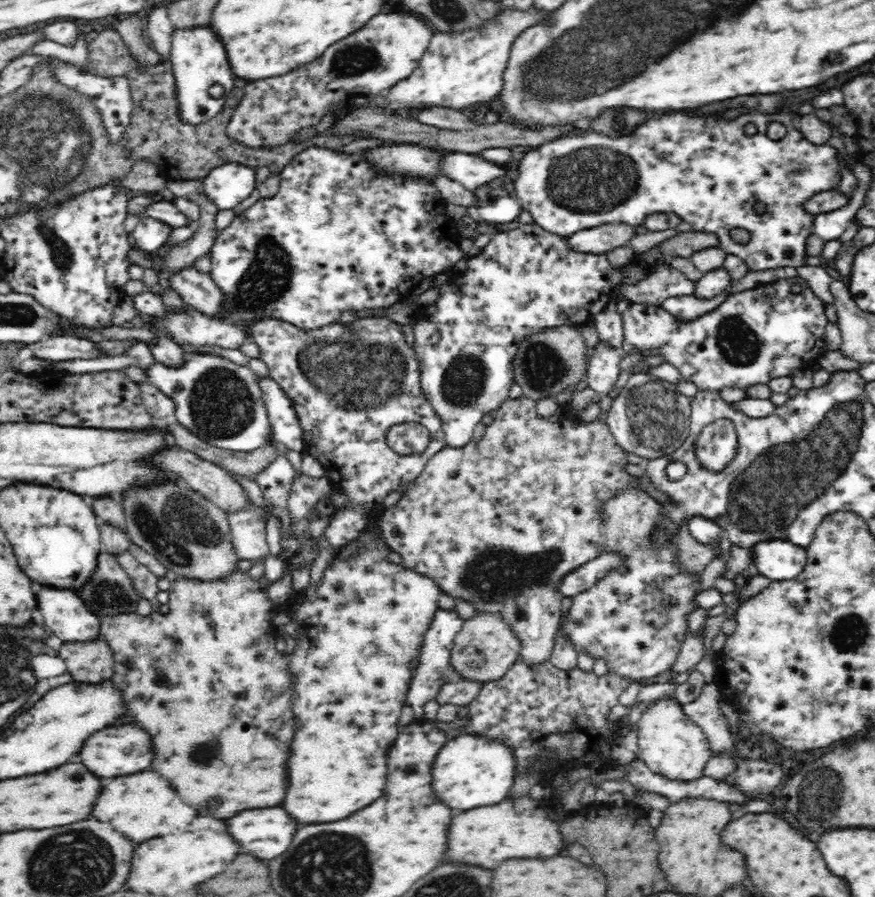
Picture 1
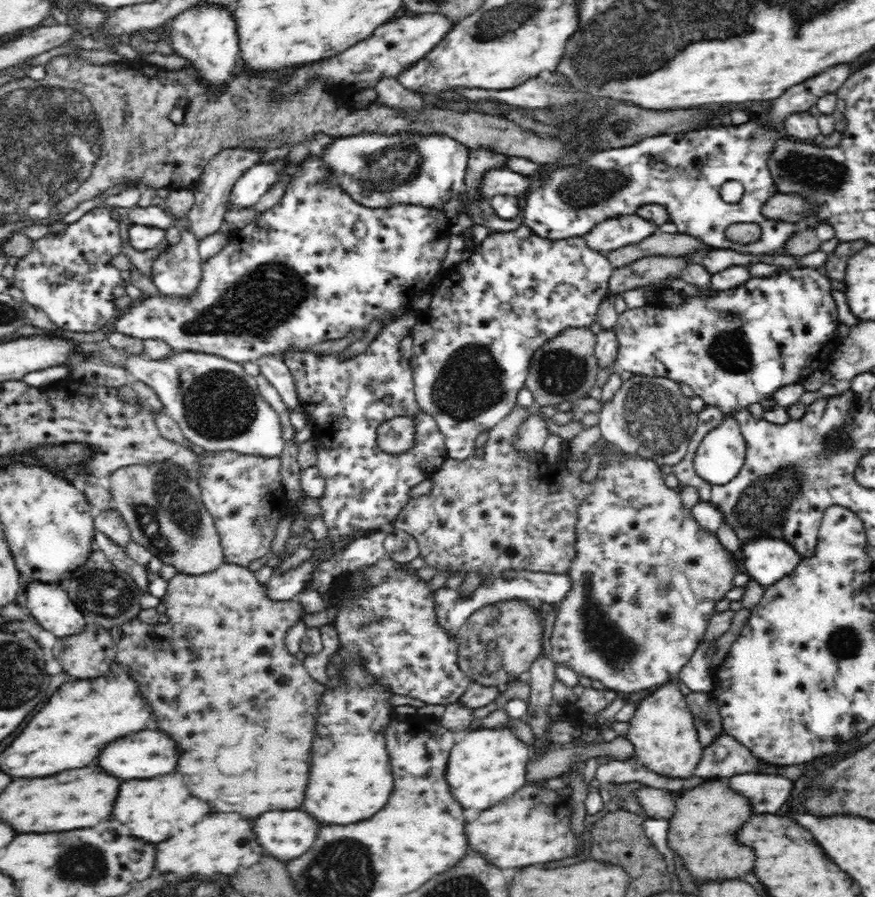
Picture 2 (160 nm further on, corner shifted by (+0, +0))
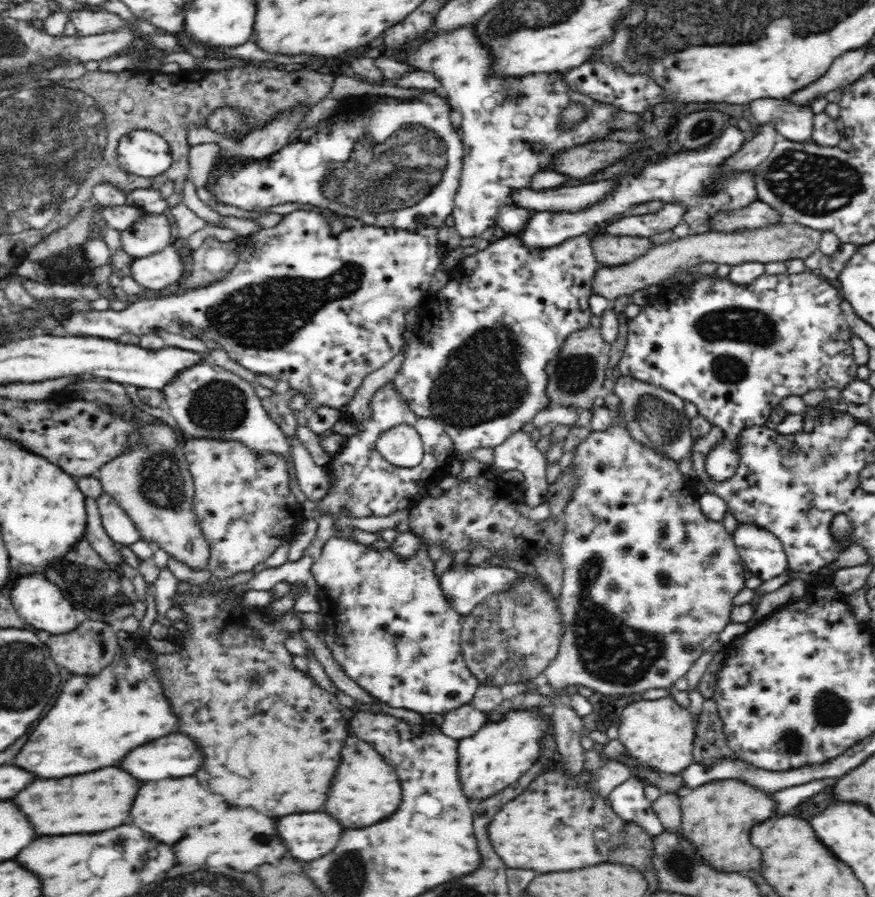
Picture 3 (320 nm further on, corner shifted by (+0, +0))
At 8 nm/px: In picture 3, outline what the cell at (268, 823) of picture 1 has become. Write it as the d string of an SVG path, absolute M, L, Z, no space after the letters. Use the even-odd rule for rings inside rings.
M322 812L290 814L278 820L278 832L288 846L288 852L300 860L310 860L318 858L318 854L326 854L326 850L334 846L338 830L342 830L342 826L338 826L338 822Z

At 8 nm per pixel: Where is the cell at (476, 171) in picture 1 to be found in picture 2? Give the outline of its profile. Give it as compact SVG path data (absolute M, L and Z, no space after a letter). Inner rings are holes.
M492 169L483 178L481 191L485 196L512 195L521 199L529 189L530 179L511 169Z

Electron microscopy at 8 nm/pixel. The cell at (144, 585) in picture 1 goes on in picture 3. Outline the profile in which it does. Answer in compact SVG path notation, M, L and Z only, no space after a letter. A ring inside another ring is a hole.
M85 496L85 509L86 509L86 526L84 530L83 540L90 543L90 546L100 554L100 556L107 563L115 563L117 565L122 564L122 557L114 549L114 541L108 536L108 533L103 527L102 517L98 510L98 505L96 504L96 499L90 496Z

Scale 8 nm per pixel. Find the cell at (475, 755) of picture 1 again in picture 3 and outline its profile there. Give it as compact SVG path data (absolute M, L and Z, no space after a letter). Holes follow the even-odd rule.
M529 708L515 709L484 725L476 734L458 741L459 780L464 794L472 801L484 801L508 786L535 765L541 742L553 736L553 722Z

